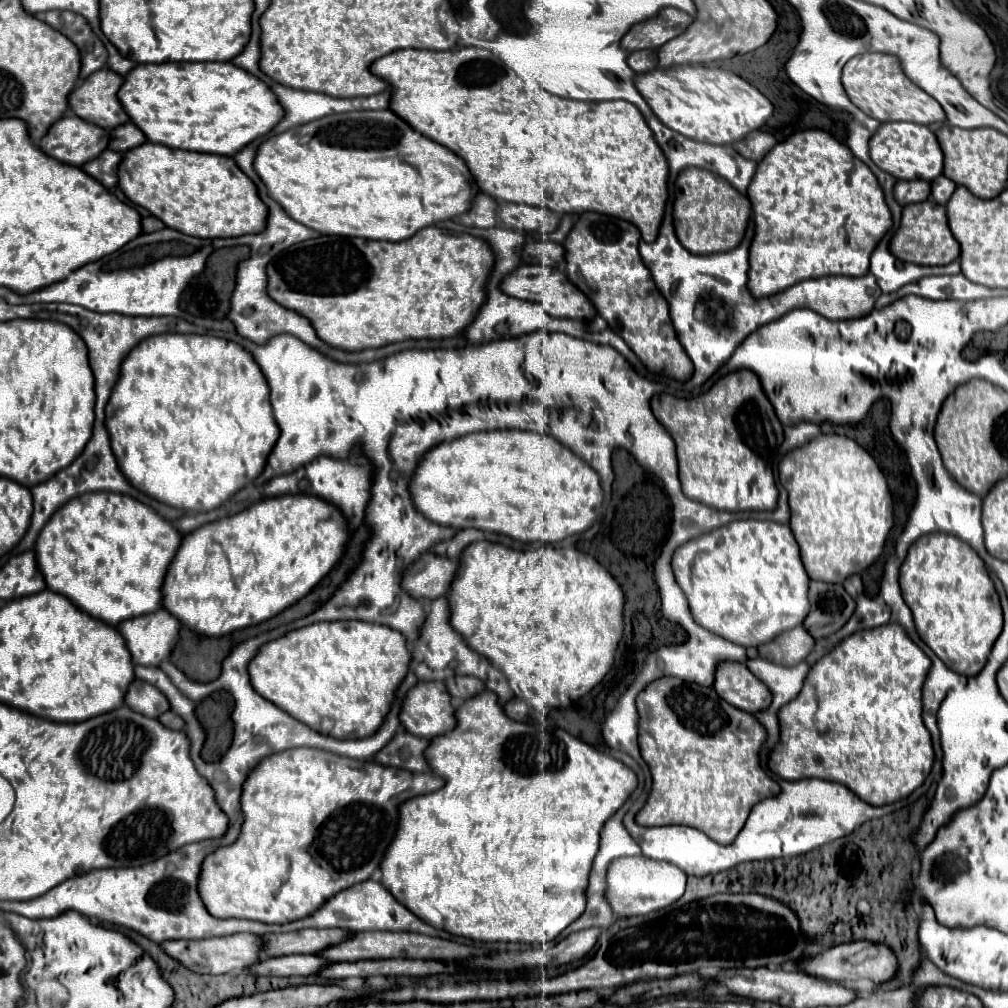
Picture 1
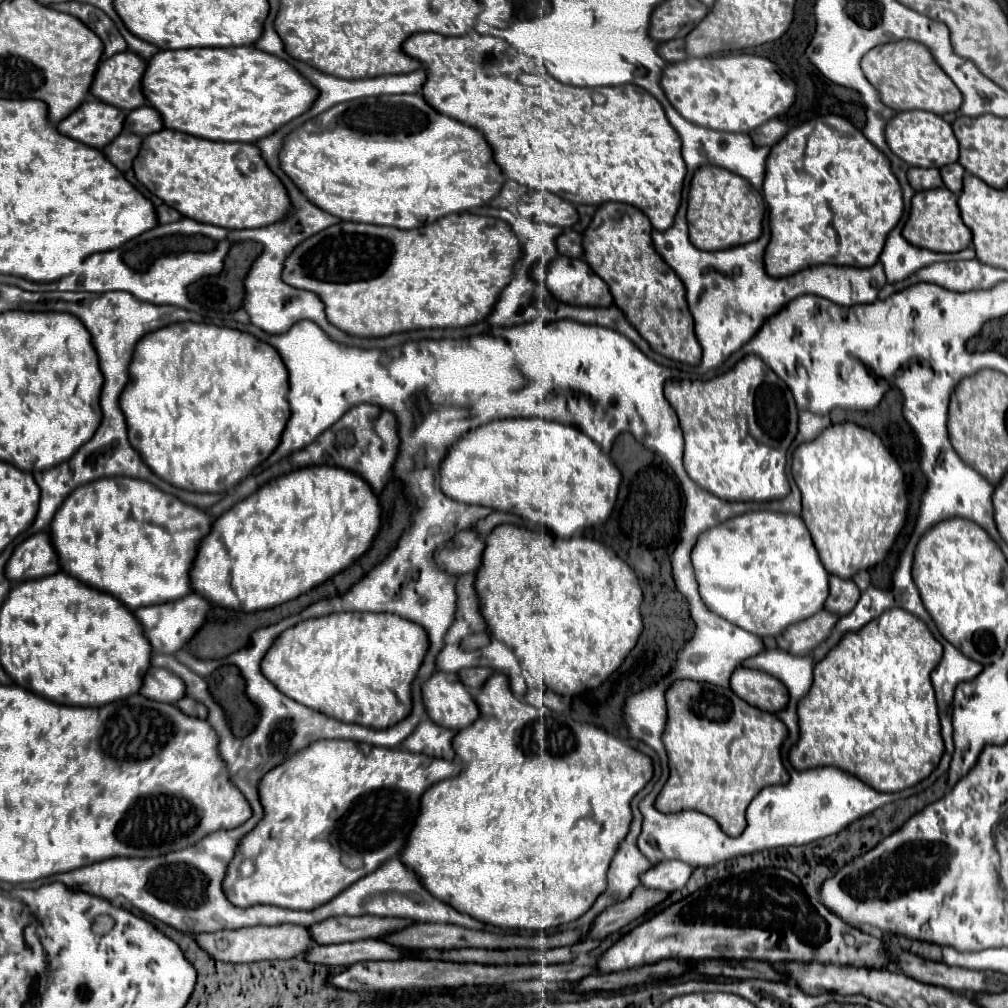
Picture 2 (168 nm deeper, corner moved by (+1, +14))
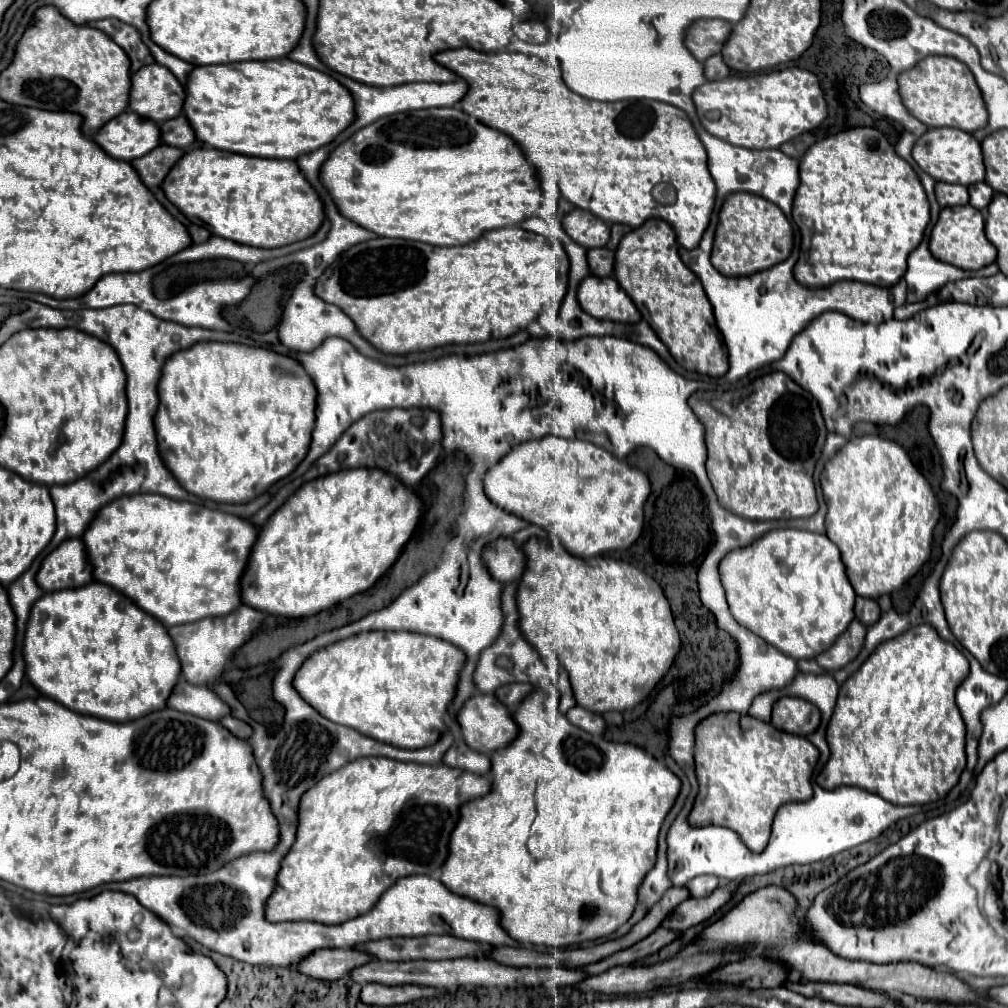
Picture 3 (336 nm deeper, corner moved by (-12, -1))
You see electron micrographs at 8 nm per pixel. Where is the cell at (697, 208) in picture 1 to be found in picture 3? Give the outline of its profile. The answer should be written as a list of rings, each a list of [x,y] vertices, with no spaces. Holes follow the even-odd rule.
[[[749,193],[731,195],[725,199],[723,209],[719,213],[719,227],[715,233],[711,263],[719,269],[719,273],[729,277],[753,275],[757,271],[765,271],[791,255],[795,243],[793,227],[789,219],[763,197],[755,197]]]

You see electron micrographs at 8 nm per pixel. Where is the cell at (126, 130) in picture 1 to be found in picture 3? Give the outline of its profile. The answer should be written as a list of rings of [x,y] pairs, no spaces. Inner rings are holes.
[[[177,115],[175,119],[161,123],[161,141],[179,149],[189,149],[195,145],[195,131],[185,115]]]

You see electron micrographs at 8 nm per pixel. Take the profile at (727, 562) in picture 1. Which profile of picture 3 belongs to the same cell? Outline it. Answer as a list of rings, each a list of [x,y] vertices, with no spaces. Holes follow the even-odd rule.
[[[801,529],[769,531],[755,543],[739,551],[731,551],[731,555],[727,555],[721,563],[721,575],[731,615],[743,627],[749,627],[749,631],[793,659],[813,659],[815,655],[827,651],[855,619],[853,607],[857,593],[849,583],[839,547],[827,535]]]

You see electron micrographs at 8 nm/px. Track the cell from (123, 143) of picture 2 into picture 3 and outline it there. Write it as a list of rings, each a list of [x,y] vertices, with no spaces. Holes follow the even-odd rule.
[[[161,143],[159,147],[155,147],[145,157],[139,157],[139,159],[131,161],[131,165],[137,169],[137,173],[141,175],[143,183],[147,187],[159,187],[163,183],[163,179],[167,177],[167,173],[175,167],[175,163],[183,155],[185,155],[183,149],[167,147],[165,143]]]

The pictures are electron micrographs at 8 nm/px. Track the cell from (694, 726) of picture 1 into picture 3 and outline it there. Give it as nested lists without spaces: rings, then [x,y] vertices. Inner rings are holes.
[[[715,713],[699,723],[695,733],[699,795],[689,815],[689,823],[693,827],[729,827],[741,835],[751,851],[761,853],[769,843],[777,809],[785,803],[813,797],[811,775],[813,765],[819,759],[819,749],[805,737],[785,733],[771,723],[739,713]]]

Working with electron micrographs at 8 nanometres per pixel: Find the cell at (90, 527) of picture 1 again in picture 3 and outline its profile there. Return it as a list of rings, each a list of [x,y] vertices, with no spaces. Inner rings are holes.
[[[127,495],[99,511],[95,523],[83,533],[83,541],[97,581],[131,597],[165,627],[175,627],[205,617],[221,617],[241,605],[241,577],[257,535],[259,529],[249,519],[231,513],[187,501],[173,501],[165,495]]]

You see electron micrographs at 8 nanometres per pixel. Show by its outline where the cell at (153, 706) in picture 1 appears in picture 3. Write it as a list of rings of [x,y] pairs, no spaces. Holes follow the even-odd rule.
[[[183,679],[183,685],[179,683],[171,697],[169,707],[175,707],[177,711],[187,711],[191,715],[199,715],[203,719],[221,721],[223,717],[231,715],[231,707],[209,687],[197,687]]]

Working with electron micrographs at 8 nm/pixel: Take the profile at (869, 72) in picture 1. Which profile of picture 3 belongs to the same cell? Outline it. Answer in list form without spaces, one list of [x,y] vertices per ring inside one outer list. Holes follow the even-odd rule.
[[[925,57],[911,71],[899,75],[899,91],[905,107],[927,127],[957,127],[973,133],[989,121],[987,107],[971,69],[953,57]]]

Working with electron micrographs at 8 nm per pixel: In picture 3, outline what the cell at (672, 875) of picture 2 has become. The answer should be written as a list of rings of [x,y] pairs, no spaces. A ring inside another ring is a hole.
[[[713,875],[695,877],[695,879],[691,879],[691,883],[687,883],[687,889],[691,891],[691,897],[707,897],[719,887],[719,883],[721,881],[717,877],[713,877]]]

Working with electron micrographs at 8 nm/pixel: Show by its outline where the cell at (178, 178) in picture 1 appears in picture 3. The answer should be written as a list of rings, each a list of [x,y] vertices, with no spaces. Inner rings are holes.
[[[193,147],[171,169],[163,189],[191,223],[205,225],[213,235],[261,249],[303,241],[325,221],[317,191],[297,163],[289,159],[261,159],[211,147]]]

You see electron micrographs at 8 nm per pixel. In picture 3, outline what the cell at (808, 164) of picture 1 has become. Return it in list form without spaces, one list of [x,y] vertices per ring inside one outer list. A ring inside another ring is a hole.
[[[855,127],[829,135],[807,149],[801,159],[801,185],[793,203],[793,221],[801,231],[801,257],[795,277],[807,287],[851,279],[893,287],[907,271],[909,253],[921,243],[931,219],[925,189],[913,167],[895,153],[891,141],[875,127]]]

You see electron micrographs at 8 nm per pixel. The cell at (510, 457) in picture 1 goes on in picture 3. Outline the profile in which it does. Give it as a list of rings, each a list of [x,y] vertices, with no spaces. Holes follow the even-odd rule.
[[[543,437],[529,443],[517,445],[495,463],[483,475],[485,495],[499,505],[501,509],[515,513],[517,517],[539,525],[561,537],[565,549],[577,557],[595,557],[605,551],[629,549],[643,533],[645,523],[645,501],[651,493],[649,477],[630,466],[626,461],[617,459],[607,449],[581,439],[563,439],[563,437]]]

